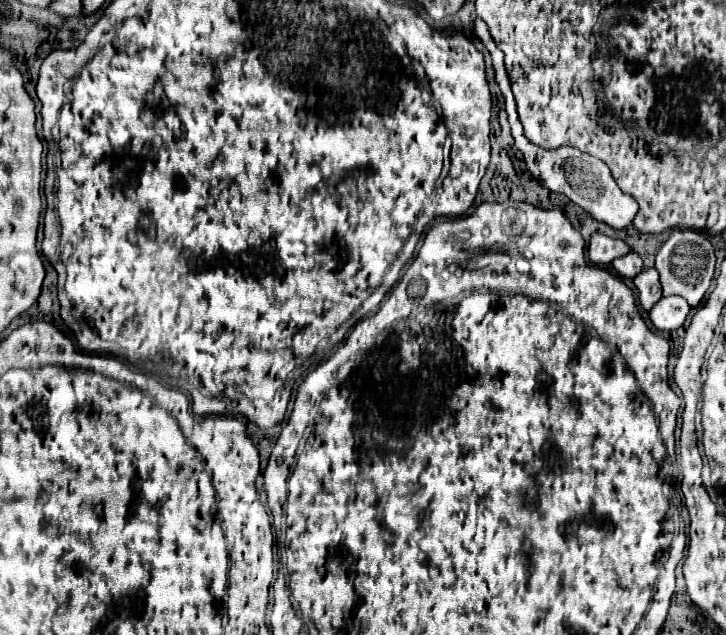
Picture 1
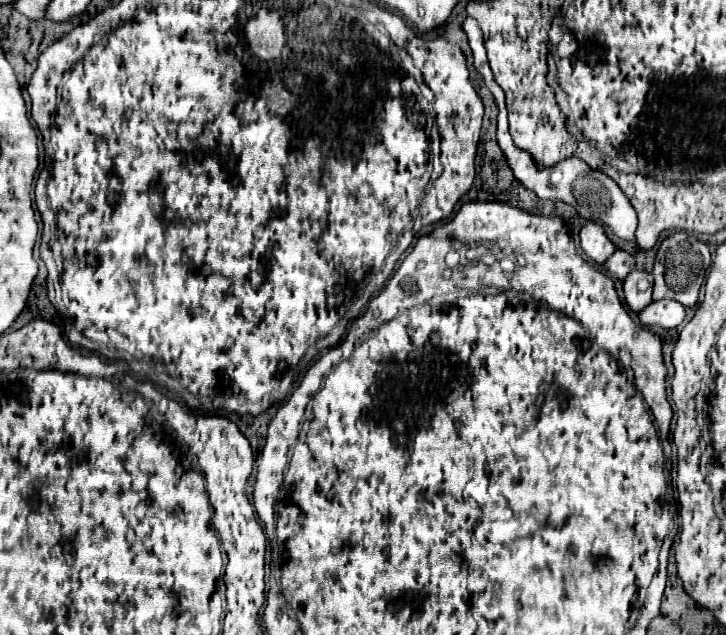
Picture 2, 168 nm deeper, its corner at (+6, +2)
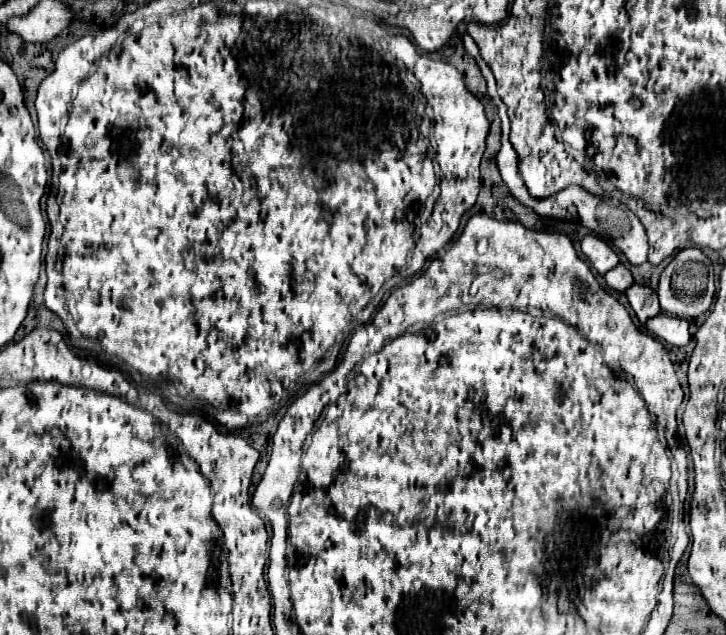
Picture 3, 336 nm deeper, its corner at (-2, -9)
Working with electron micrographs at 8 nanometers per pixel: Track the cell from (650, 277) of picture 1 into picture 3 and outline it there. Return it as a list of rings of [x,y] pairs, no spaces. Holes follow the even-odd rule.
[[[631,285],[627,291],[625,291],[625,297],[629,301],[629,305],[633,307],[637,319],[641,323],[645,323],[647,319],[655,317],[661,309],[659,309],[659,299],[657,299],[657,293],[645,285]]]

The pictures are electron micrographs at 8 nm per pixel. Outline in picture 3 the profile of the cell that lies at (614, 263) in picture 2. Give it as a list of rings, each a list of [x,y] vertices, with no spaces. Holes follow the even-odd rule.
[[[619,263],[615,269],[607,271],[607,273],[603,275],[603,279],[605,279],[607,287],[613,289],[613,291],[617,291],[617,293],[625,293],[625,291],[633,285],[633,275],[631,275],[631,271],[629,271],[625,265],[621,265],[621,263]]]

